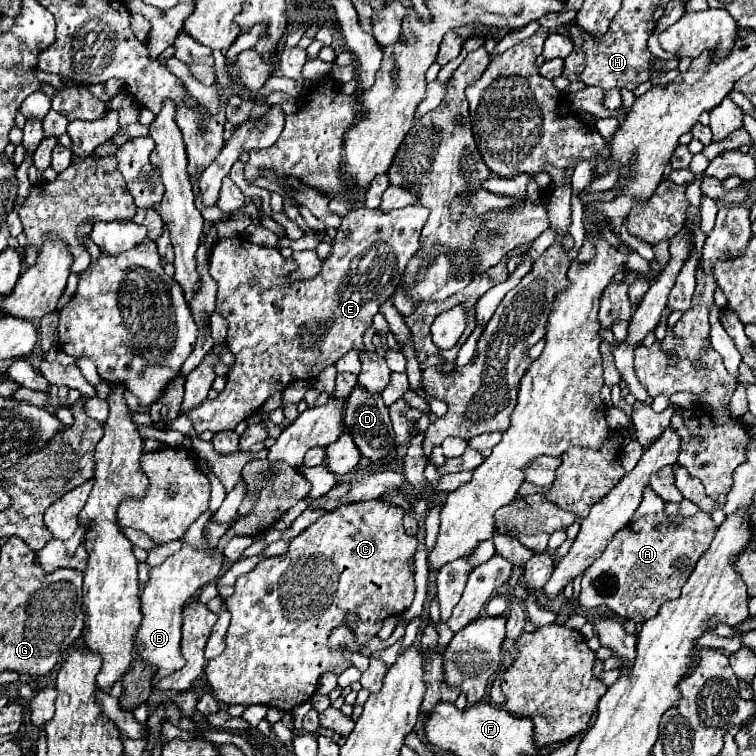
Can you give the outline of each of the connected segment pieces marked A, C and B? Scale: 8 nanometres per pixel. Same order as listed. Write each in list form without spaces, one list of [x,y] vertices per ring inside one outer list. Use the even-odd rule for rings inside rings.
[[[695,513],[693,517],[681,515],[647,515],[635,521],[635,527],[625,527],[613,535],[603,555],[585,569],[581,579],[579,603],[585,609],[597,605],[611,607],[619,617],[635,623],[653,619],[661,605],[679,597],[689,573],[695,569],[699,557],[707,551],[715,537],[715,523],[709,513]]]
[[[381,499],[343,503],[301,531],[291,541],[285,557],[263,559],[253,571],[241,575],[235,583],[235,593],[225,601],[231,613],[227,649],[211,659],[205,669],[213,695],[223,703],[263,703],[281,711],[291,711],[311,699],[323,673],[341,673],[351,667],[351,663],[343,659],[343,651],[331,651],[327,647],[329,631],[345,623],[349,611],[357,613],[361,623],[351,627],[357,635],[357,643],[353,643],[349,651],[359,651],[359,645],[381,629],[385,617],[403,613],[413,601],[413,561],[419,541],[417,537],[405,535],[403,515],[405,511],[401,507]]]
[[[183,545],[181,551],[167,557],[159,567],[151,569],[151,577],[141,593],[141,613],[143,621],[135,633],[135,651],[141,661],[157,667],[151,685],[155,687],[165,675],[171,675],[175,669],[185,665],[181,655],[181,611],[195,595],[195,591],[209,581],[213,581],[221,571],[223,555],[213,551],[195,549],[191,545]]]

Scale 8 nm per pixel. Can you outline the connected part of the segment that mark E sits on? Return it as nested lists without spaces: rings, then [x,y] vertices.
[[[409,205],[403,209],[393,209],[383,213],[379,209],[351,209],[333,239],[333,249],[323,261],[317,277],[307,281],[289,281],[287,275],[294,271],[291,258],[284,258],[279,249],[261,247],[241,237],[219,239],[209,257],[209,273],[217,281],[217,309],[229,321],[227,347],[235,355],[231,373],[227,375],[227,385],[217,399],[205,399],[195,409],[187,411],[197,431],[225,431],[235,429],[237,423],[259,411],[267,397],[275,391],[283,391],[295,379],[313,379],[325,367],[335,365],[349,351],[363,349],[363,333],[371,327],[373,315],[379,311],[381,303],[387,301],[395,287],[401,283],[403,271],[419,249],[419,235],[427,221],[429,211],[421,205]]]

